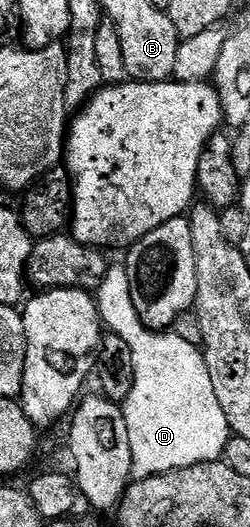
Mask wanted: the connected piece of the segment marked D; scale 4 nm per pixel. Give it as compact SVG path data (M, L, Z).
M111 263L104 282L96 289L98 314L109 331L115 332L132 350L134 385L122 413L132 446L132 476L143 480L188 466L221 460L231 430L224 409L212 390L205 355L197 343L177 336L177 331L152 332L142 325L132 306L132 290L125 263Z

